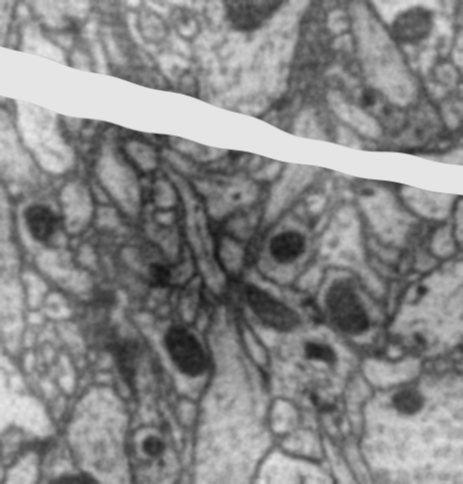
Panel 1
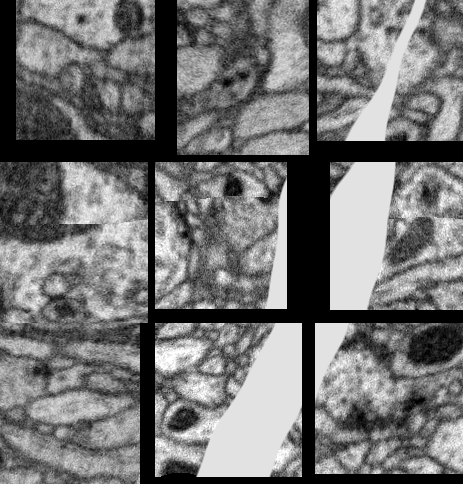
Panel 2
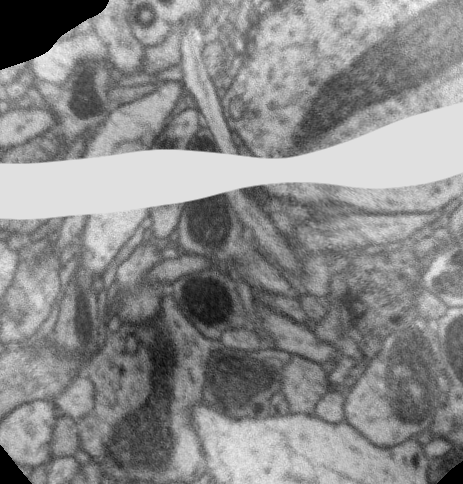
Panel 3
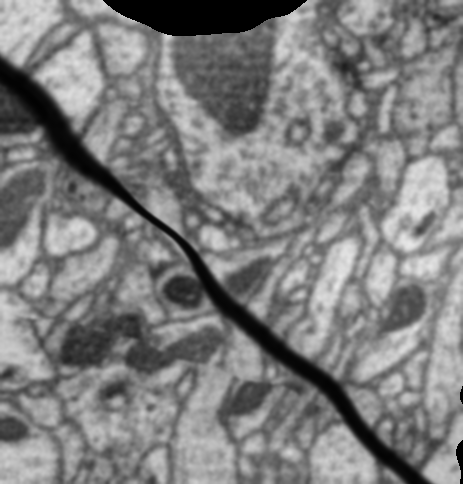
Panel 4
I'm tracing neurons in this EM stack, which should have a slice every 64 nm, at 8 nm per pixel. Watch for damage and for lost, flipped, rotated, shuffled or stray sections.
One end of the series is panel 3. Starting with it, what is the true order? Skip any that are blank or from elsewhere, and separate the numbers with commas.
3, 4, 1, 2

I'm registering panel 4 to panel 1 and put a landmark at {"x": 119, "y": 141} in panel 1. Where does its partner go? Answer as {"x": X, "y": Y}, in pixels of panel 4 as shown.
{"x": 348, "y": 216}

